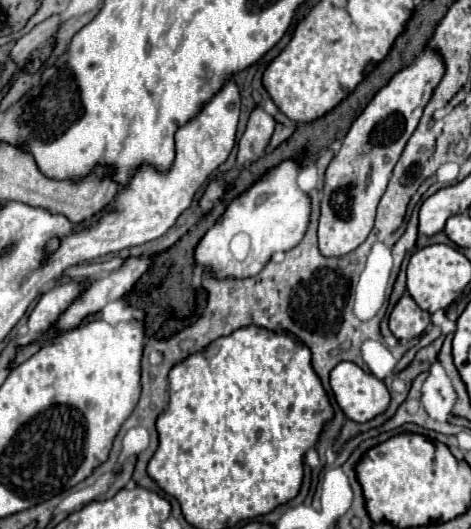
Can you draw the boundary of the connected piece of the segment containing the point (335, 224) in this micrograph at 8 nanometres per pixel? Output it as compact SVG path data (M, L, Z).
M424 50L418 58L416 66L400 70L364 108L364 112L352 122L344 144L340 152L332 158L328 170L326 170L326 184L324 184L324 198L322 198L322 214L320 214L320 226L318 226L318 244L322 256L344 256L358 248L370 234L374 226L374 216L378 202L386 190L386 184L392 176L392 168L396 166L408 138L416 130L422 110L432 98L434 88L444 76L444 62L436 50Z

